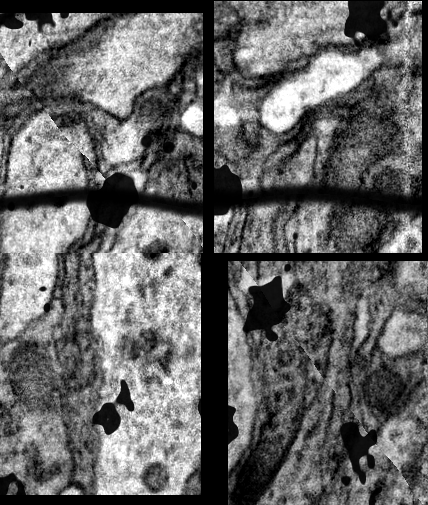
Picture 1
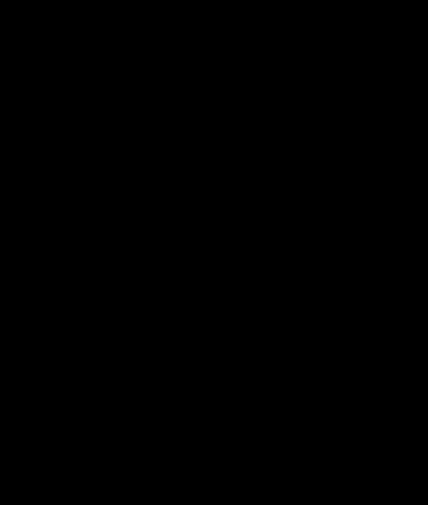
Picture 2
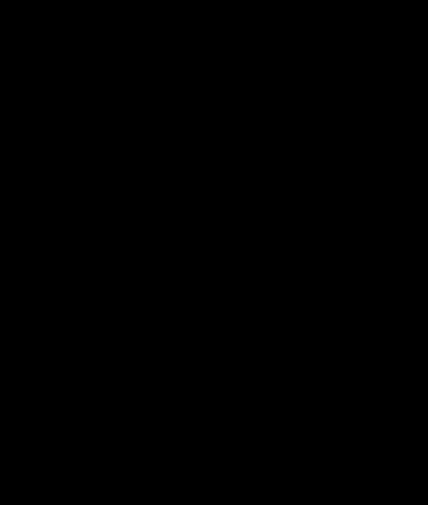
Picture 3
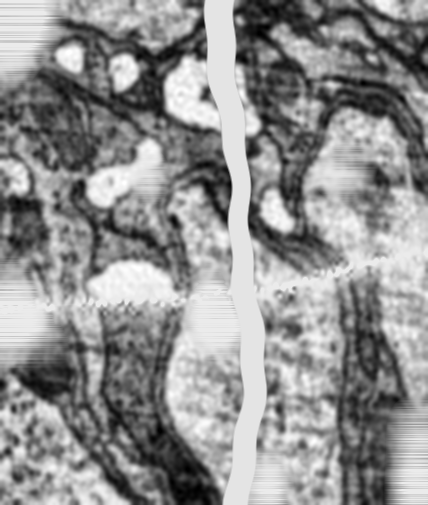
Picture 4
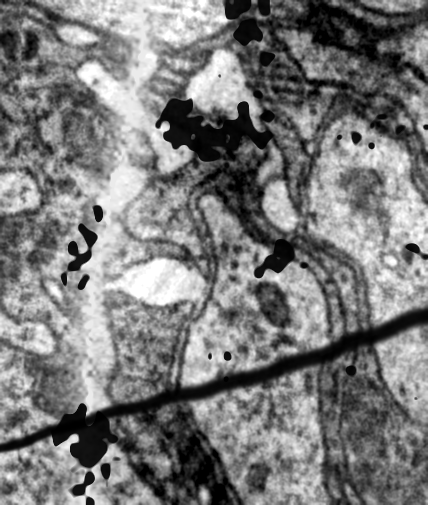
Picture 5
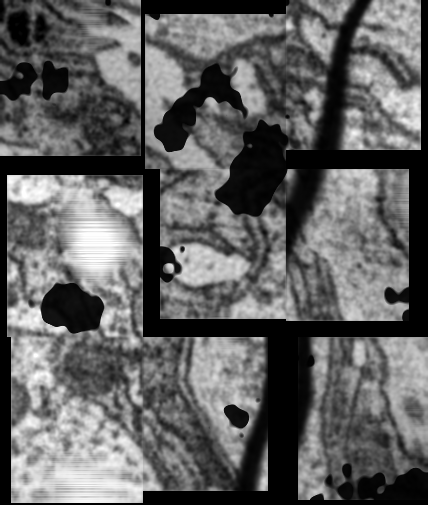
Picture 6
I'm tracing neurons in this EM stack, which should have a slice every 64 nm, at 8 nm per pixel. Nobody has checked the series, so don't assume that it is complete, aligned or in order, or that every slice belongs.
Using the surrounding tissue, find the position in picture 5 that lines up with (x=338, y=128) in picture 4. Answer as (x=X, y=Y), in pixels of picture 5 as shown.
(x=339, y=129)

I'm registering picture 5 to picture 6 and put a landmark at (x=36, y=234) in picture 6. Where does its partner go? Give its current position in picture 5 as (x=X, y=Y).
(x=10, y=241)

